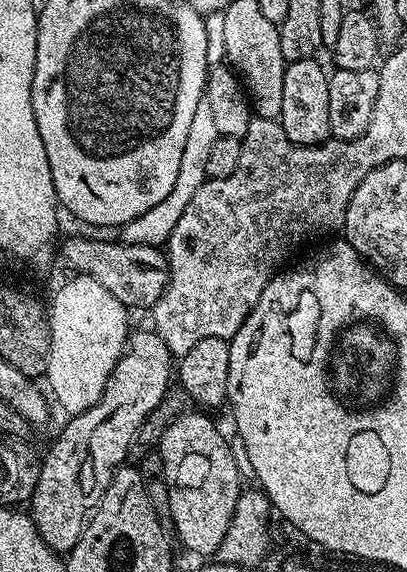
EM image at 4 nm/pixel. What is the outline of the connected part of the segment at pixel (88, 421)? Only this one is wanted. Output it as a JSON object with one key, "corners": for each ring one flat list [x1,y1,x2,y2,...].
{"corners":[[153,329,132,330,127,336,127,348,116,358,113,373,105,381,99,403,66,420,68,423,39,464,29,514,37,533,52,551,69,553,75,548,91,512,109,489,115,472,124,466,123,458,132,454,135,435,172,383,173,356,165,341]]}

